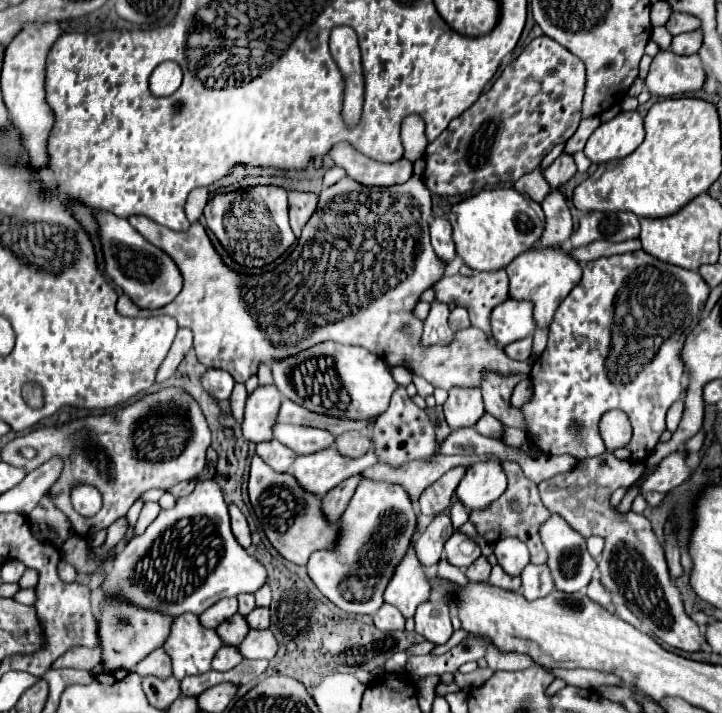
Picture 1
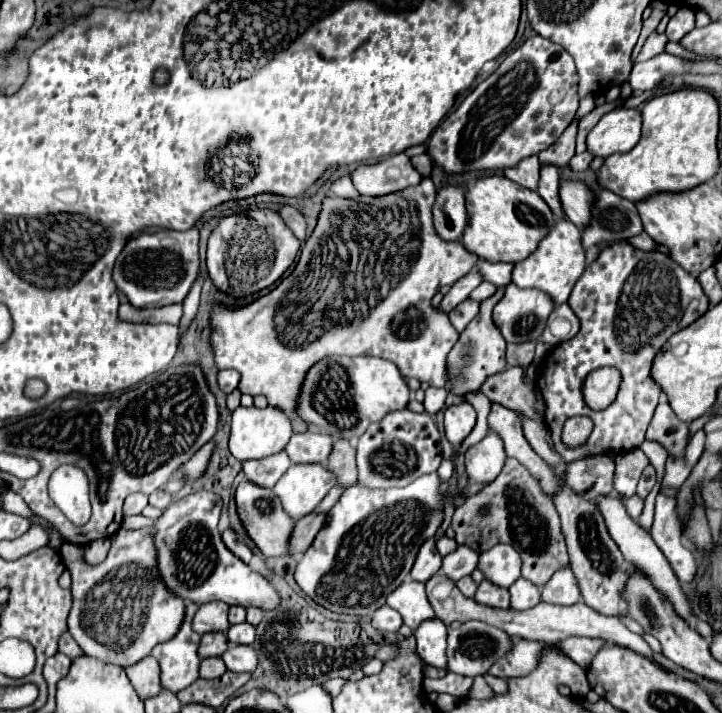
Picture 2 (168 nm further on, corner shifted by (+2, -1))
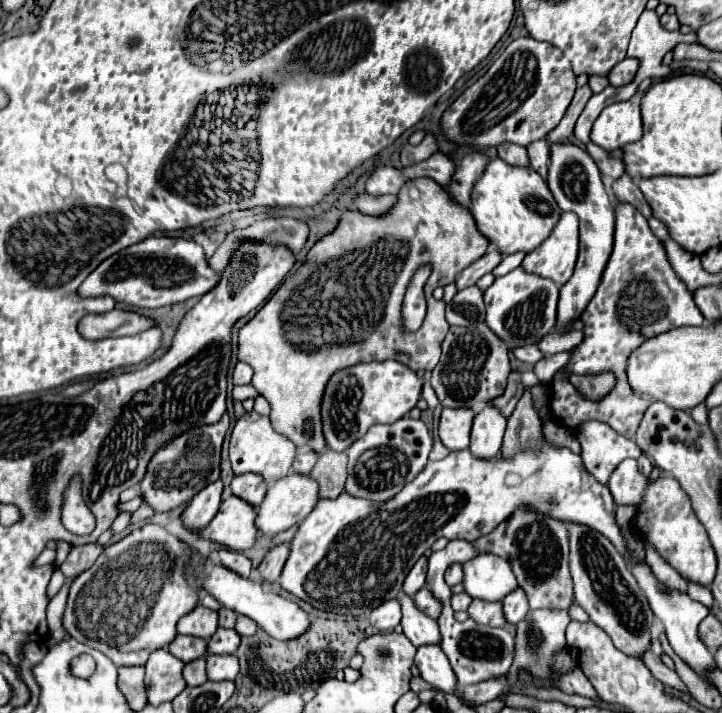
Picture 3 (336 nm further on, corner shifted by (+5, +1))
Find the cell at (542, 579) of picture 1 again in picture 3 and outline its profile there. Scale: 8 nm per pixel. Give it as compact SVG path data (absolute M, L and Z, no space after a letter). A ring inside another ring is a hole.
M513 589L505 599L503 599L503 611L509 623L517 623L521 621L527 613L529 613L529 605L527 605L527 597L523 597L521 589Z

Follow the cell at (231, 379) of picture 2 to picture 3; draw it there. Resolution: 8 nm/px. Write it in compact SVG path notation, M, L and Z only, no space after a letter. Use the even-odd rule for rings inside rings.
M237 363L233 369L233 385L247 385L253 377L253 369L247 363Z

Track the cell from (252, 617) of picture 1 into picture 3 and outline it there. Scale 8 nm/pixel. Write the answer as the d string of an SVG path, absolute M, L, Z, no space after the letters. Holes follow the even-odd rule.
M219 627L215 631L215 635L209 639L209 655L215 653L215 655L231 655L237 651L241 643L241 637L239 633L235 633L235 629L223 629Z

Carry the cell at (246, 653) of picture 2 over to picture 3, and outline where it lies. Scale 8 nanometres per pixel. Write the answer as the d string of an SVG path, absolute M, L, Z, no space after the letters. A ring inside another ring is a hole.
M211 655L207 657L207 675L211 681L235 679L239 673L239 659L235 655Z

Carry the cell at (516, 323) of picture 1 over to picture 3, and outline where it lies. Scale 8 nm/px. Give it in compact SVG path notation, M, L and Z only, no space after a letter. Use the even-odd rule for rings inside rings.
M517 267L505 277L497 277L495 283L485 291L485 307L487 307L485 321L495 331L495 335L507 341L511 349L521 345L533 345L555 329L557 299L559 287L551 279L529 275L521 267Z

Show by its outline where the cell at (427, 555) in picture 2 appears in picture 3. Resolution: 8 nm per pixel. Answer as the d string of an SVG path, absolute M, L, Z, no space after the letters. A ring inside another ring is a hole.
M419 557L419 561L415 563L415 567L409 571L405 583L403 583L403 591L407 595L417 593L423 585L425 585L425 573L427 573L427 557Z

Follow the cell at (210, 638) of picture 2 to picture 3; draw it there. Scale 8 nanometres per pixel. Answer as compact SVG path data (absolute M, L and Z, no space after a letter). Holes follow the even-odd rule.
M177 635L171 645L169 645L169 651L189 663L189 661L195 661L199 657L207 657L207 639L199 639L199 637L189 637L189 635Z

